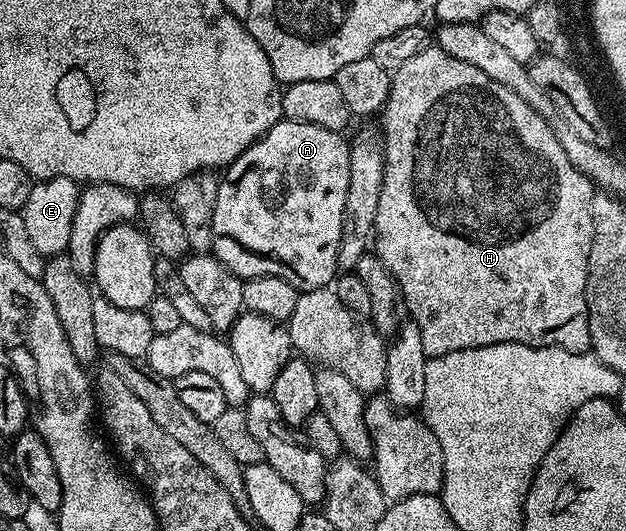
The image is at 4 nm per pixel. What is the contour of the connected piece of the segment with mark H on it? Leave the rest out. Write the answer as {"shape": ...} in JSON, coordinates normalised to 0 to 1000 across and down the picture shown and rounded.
{"shape":[[[695,81],[685,83],[682,92],[668,96],[668,104],[661,104],[661,111],[642,119],[642,126],[629,132],[620,192],[615,194],[610,207],[612,220],[613,335],[610,337],[610,363],[604,367],[604,401],[597,433],[597,476],[599,482],[605,484],[607,493],[613,497],[617,510],[623,510],[623,518],[629,524],[633,535],[639,539],[644,580],[645,574],[652,580],[650,595],[668,616],[668,623],[674,627],[674,661],[679,669],[684,674],[698,672],[700,669],[712,669],[719,661],[738,661],[740,657],[756,657],[772,650],[794,650],[810,642],[826,642],[829,650],[883,650],[893,657],[917,661],[919,665],[941,663],[946,655],[946,640],[942,638],[942,608],[939,606],[939,573],[936,571],[936,525],[939,524],[939,490],[942,488],[942,465],[946,463],[946,444],[949,443],[949,412],[946,411],[949,350],[941,333],[930,330],[930,322],[923,322],[917,315],[917,307],[911,307],[911,299],[904,299],[904,284],[898,284],[898,269],[891,269],[885,247],[875,237],[875,226],[866,217],[859,217],[859,209],[853,209],[853,202],[847,202],[847,194],[840,194],[827,179],[821,179],[821,171],[815,171],[815,164],[808,164],[794,153],[786,153],[783,141],[770,141],[770,134],[764,134],[764,126],[751,126],[751,119],[738,119],[738,111],[725,111],[725,104],[706,96],[701,85]]]}

